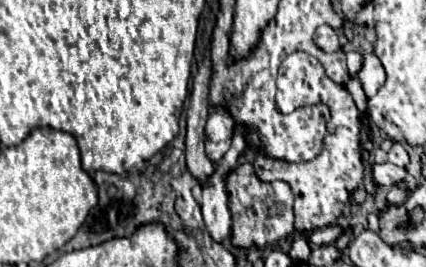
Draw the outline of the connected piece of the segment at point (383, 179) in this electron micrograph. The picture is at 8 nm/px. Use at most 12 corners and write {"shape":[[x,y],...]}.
{"shape":[[374,165],[378,185],[394,185],[406,173],[394,173],[394,165]]}

